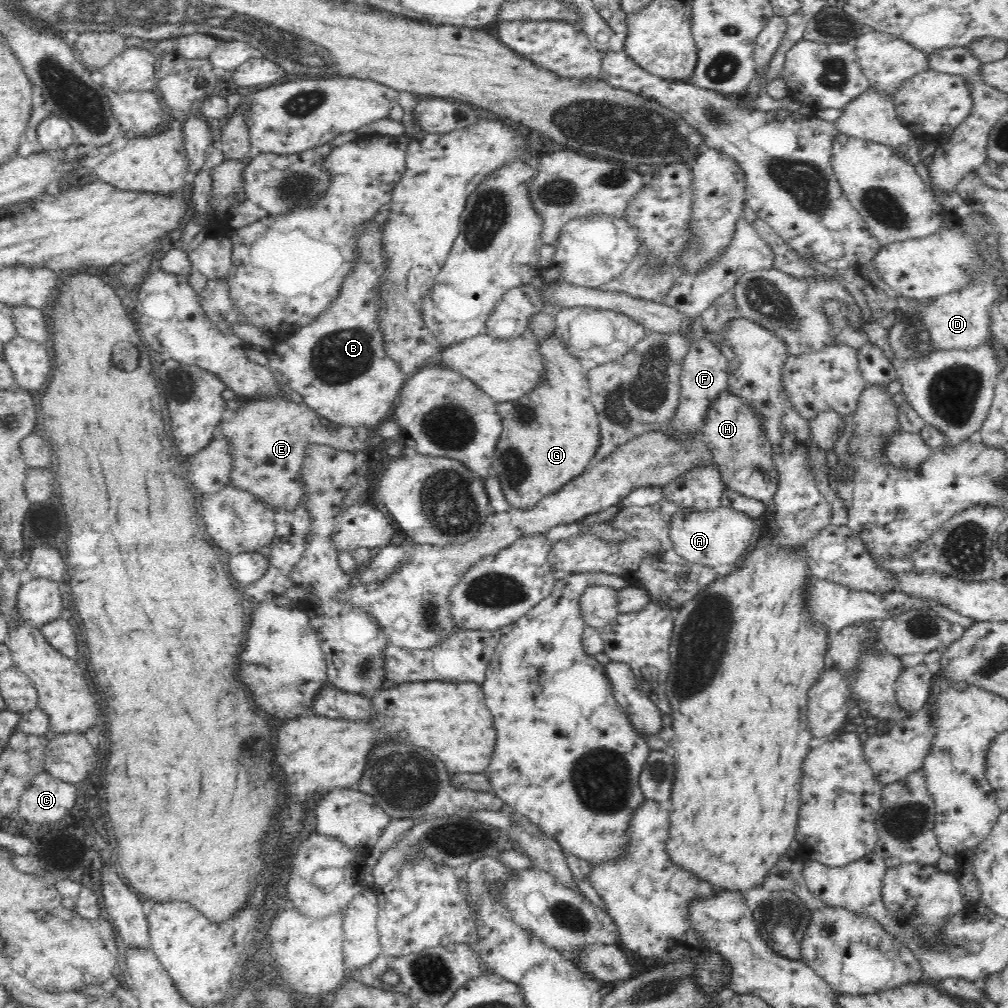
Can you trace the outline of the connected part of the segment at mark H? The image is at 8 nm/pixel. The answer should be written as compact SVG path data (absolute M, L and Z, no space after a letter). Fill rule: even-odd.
M724 390L710 408L704 426L699 429L700 438L708 445L713 460L721 473L723 484L746 498L771 504L778 490L778 468L772 461L772 447L766 438L759 416L743 398ZM742 468L752 469L750 480L736 480L736 472Z

